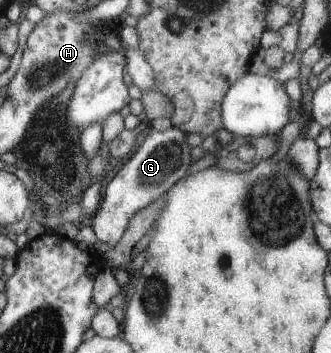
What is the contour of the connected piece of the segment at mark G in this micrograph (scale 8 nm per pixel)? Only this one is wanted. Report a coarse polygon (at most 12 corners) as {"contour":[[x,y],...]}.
{"contour":[[151,130],[89,225],[112,248],[134,213],[192,162],[186,134]]}

